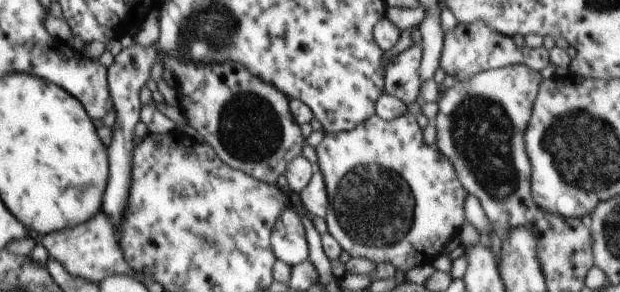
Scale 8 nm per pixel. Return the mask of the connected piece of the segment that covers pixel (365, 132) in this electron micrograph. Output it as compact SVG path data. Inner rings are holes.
M376 113L373 114L365 123L358 125L355 129L348 132L326 132L321 143L315 148L318 157L317 167L321 170L326 181L326 190L328 193L328 210L326 211L326 222L328 232L337 240L337 243L343 250L349 253L351 258L367 258L372 261L376 267L380 263L392 263L396 269L409 271L411 267L417 267L428 263L432 265L433 259L437 255L443 254L443 247L449 241L449 238L456 239L460 233L460 227L465 223L464 218L464 199L467 191L459 181L459 176L454 170L452 163L436 149L428 147L423 140L421 127L417 124L417 118L412 114L403 114L393 121L385 121Z

